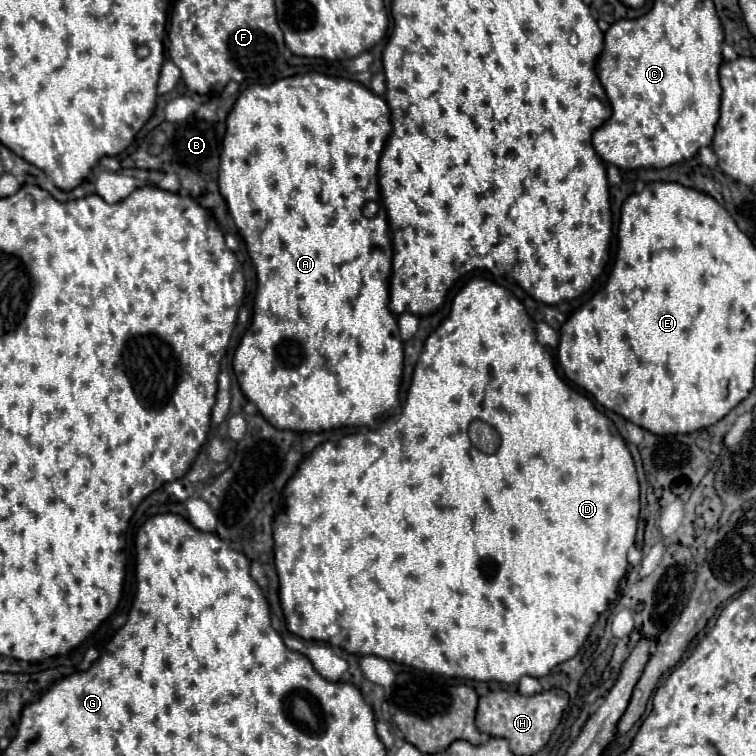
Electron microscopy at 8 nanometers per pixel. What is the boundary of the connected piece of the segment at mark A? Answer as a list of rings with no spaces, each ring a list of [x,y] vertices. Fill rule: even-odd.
[[[311,71],[311,73],[305,73],[305,75],[293,75],[293,77],[285,77],[285,79],[279,79],[271,85],[249,85],[235,101],[231,113],[227,115],[227,133],[225,133],[225,139],[223,139],[223,151],[221,151],[221,165],[219,165],[219,191],[223,195],[223,199],[227,201],[227,207],[229,207],[229,213],[241,233],[241,237],[245,239],[247,243],[247,251],[249,251],[249,257],[255,265],[255,271],[257,271],[257,281],[259,281],[259,287],[257,287],[257,297],[253,301],[253,317],[251,317],[251,325],[245,333],[245,337],[241,339],[237,351],[235,351],[235,357],[233,357],[233,371],[235,375],[239,375],[239,385],[245,393],[245,397],[249,401],[253,401],[261,415],[271,423],[275,425],[277,429],[301,429],[301,431],[323,431],[323,429],[335,429],[335,427],[341,427],[341,425],[355,425],[355,423],[367,423],[383,413],[391,413],[395,407],[397,407],[397,391],[399,391],[399,383],[401,383],[401,373],[403,373],[403,341],[399,337],[399,327],[397,327],[397,319],[393,317],[393,313],[389,311],[389,275],[391,275],[391,257],[393,257],[393,251],[391,251],[391,245],[389,245],[389,235],[387,235],[387,215],[385,215],[385,207],[383,207],[383,201],[381,201],[381,193],[379,193],[379,183],[377,183],[377,163],[379,163],[379,155],[381,155],[381,149],[389,137],[389,129],[391,129],[391,123],[387,121],[389,117],[389,107],[385,103],[383,97],[375,95],[373,91],[369,91],[367,87],[361,87],[361,83],[357,81],[351,81],[351,79],[339,79],[339,77],[327,77],[323,73],[317,73],[317,71]]]

